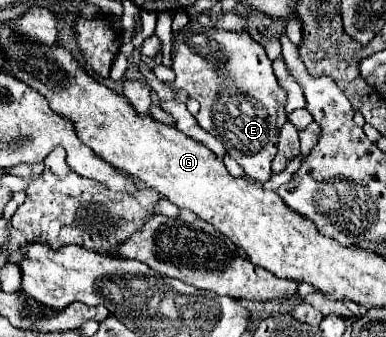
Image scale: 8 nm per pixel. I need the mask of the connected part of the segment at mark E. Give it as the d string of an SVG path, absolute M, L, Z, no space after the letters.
M191 20L185 28L181 28L171 38L173 50L173 70L175 70L175 99L186 102L188 97L195 98L201 104L195 120L199 126L211 136L219 138L225 150L243 166L245 174L265 184L271 176L271 162L277 154L277 138L279 130L285 124L285 94L279 88L277 78L271 68L271 60L265 54L265 48L257 44L247 32L223 32L223 30L207 30L197 20Z

